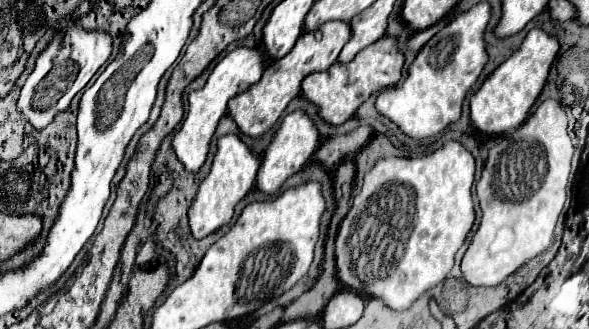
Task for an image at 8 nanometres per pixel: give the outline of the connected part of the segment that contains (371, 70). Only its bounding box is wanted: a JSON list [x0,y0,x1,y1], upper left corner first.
[301,36,405,126]

